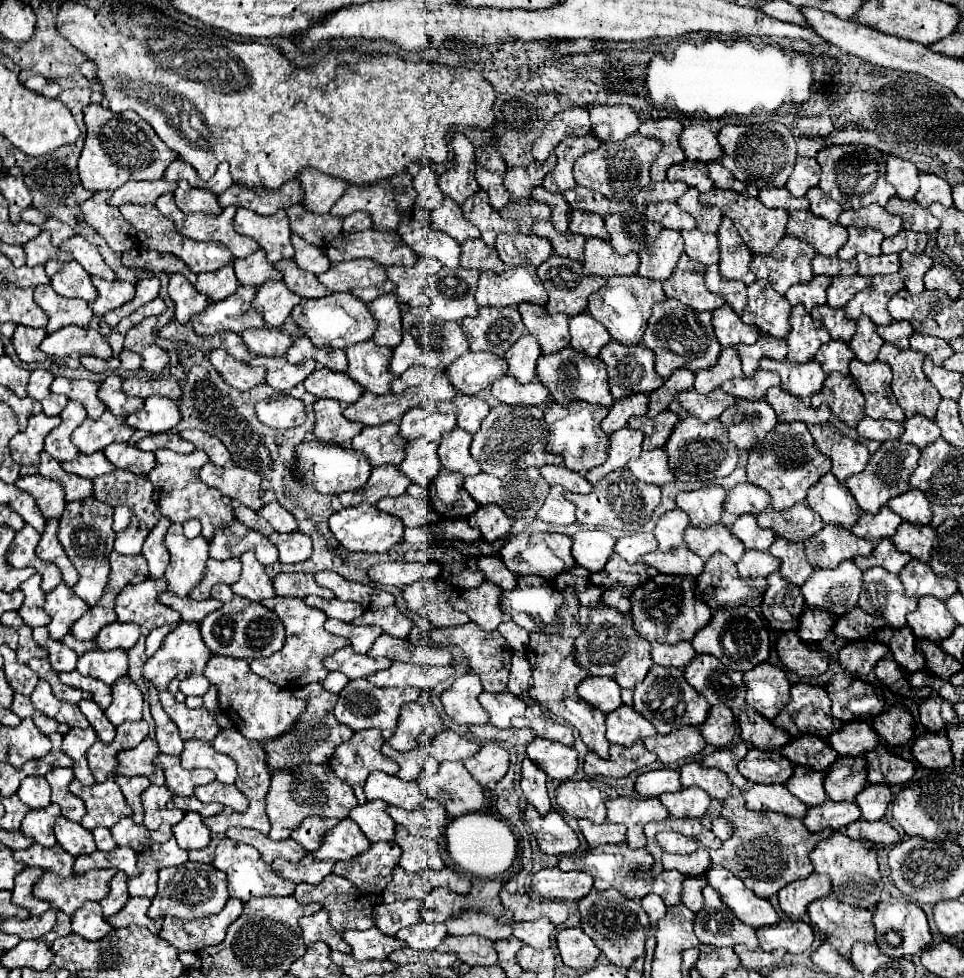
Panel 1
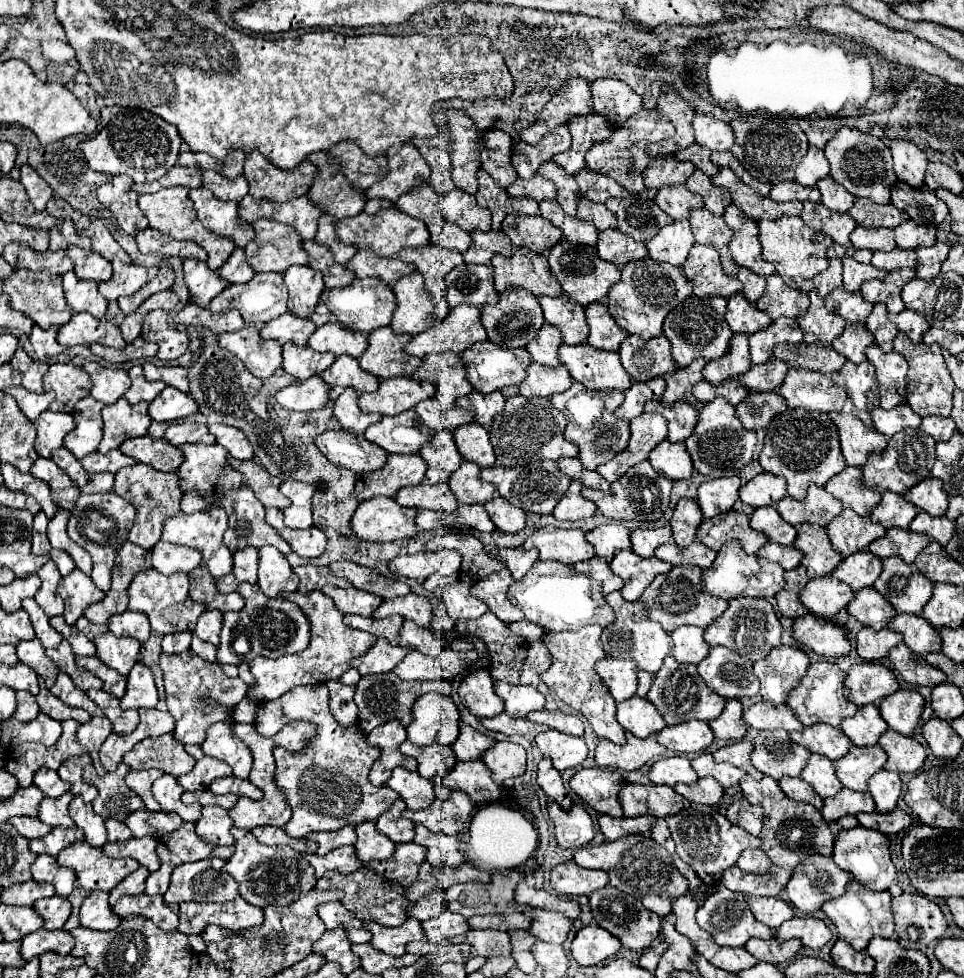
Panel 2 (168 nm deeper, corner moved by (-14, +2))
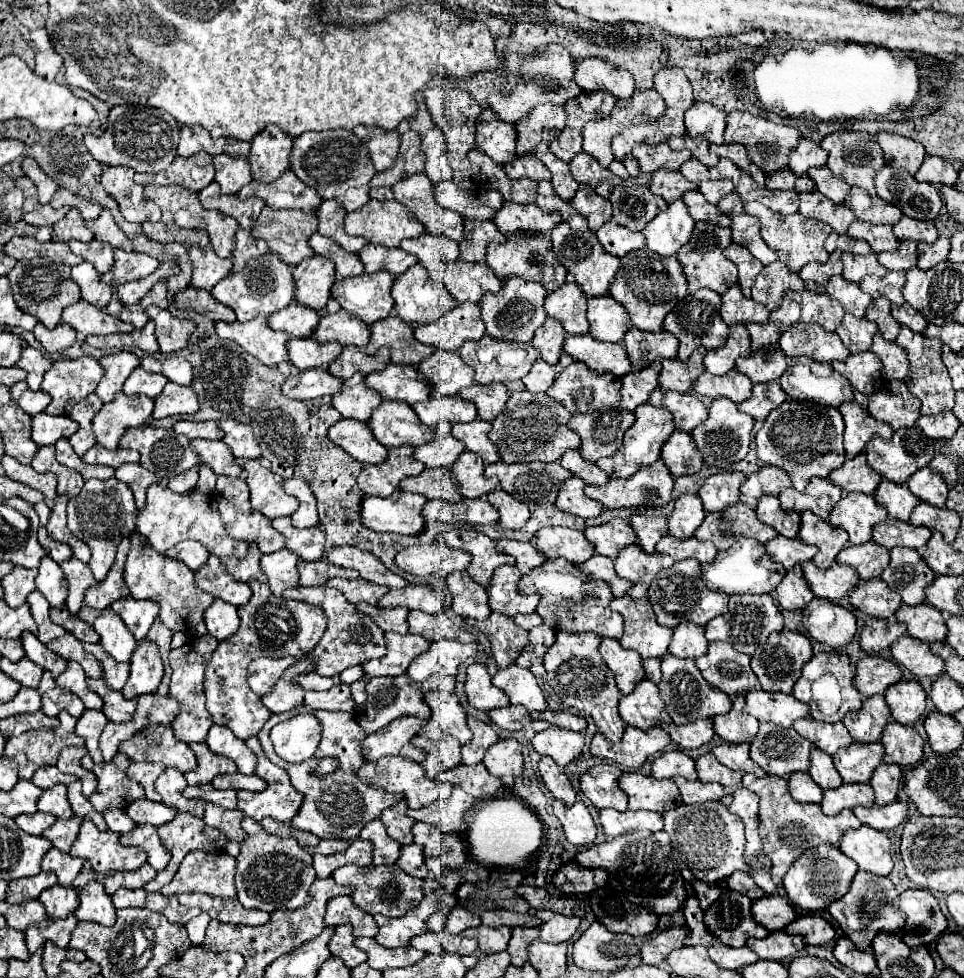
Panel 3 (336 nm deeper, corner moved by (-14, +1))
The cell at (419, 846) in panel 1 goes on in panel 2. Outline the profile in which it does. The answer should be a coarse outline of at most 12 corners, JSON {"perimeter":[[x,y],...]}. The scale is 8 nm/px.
{"perimeter":[[415,825],[417,845],[435,867],[465,863],[457,837]]}

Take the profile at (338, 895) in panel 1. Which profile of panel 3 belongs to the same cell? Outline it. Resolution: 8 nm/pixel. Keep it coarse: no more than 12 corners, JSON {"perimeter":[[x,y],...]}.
{"perimeter":[[347,864],[333,872],[355,886],[355,904],[373,916],[403,916],[423,898],[423,880],[397,864]]}

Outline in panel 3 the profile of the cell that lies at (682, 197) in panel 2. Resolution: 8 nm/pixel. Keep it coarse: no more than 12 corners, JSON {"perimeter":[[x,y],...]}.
{"perimeter":[[657,170],[651,192],[667,202],[695,190],[679,170]]}

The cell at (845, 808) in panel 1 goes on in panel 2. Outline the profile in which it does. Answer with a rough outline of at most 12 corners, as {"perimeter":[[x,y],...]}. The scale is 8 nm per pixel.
{"perimeter":[[841,789],[823,801],[823,819],[875,811],[869,793]]}

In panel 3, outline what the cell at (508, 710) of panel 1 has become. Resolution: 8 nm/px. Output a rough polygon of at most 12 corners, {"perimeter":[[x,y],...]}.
{"perimeter":[[515,664],[499,668],[493,684],[511,704],[545,710],[535,676]]}

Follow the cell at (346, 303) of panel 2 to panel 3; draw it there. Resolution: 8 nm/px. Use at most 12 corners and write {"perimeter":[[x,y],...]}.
{"perimeter":[[387,270],[339,278],[331,294],[347,312],[373,324],[393,310]]}

